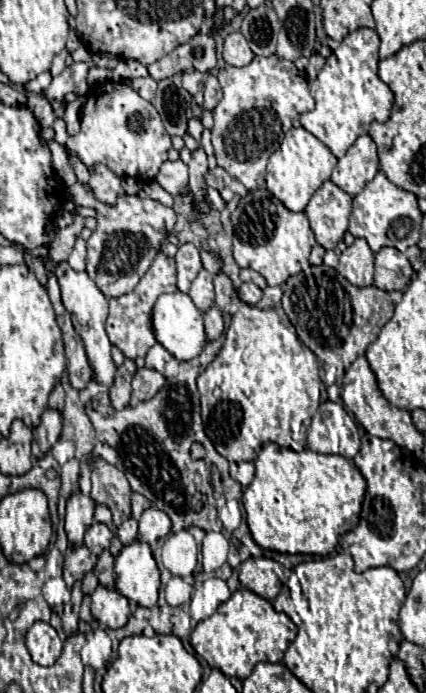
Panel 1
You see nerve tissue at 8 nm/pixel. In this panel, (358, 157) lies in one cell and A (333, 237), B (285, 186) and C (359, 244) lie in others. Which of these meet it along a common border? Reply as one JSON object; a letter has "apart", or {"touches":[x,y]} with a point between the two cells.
{"A":{"touches":[341,188]},"B":{"touches":[333,169]},"C":"apart"}

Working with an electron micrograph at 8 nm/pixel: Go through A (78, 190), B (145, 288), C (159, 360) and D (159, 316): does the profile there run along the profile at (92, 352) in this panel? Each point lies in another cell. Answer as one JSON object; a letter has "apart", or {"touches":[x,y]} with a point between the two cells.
{"A":{"touches":[95,284]},"B":{"touches":[104,324]},"C":"apart","D":"apart"}

